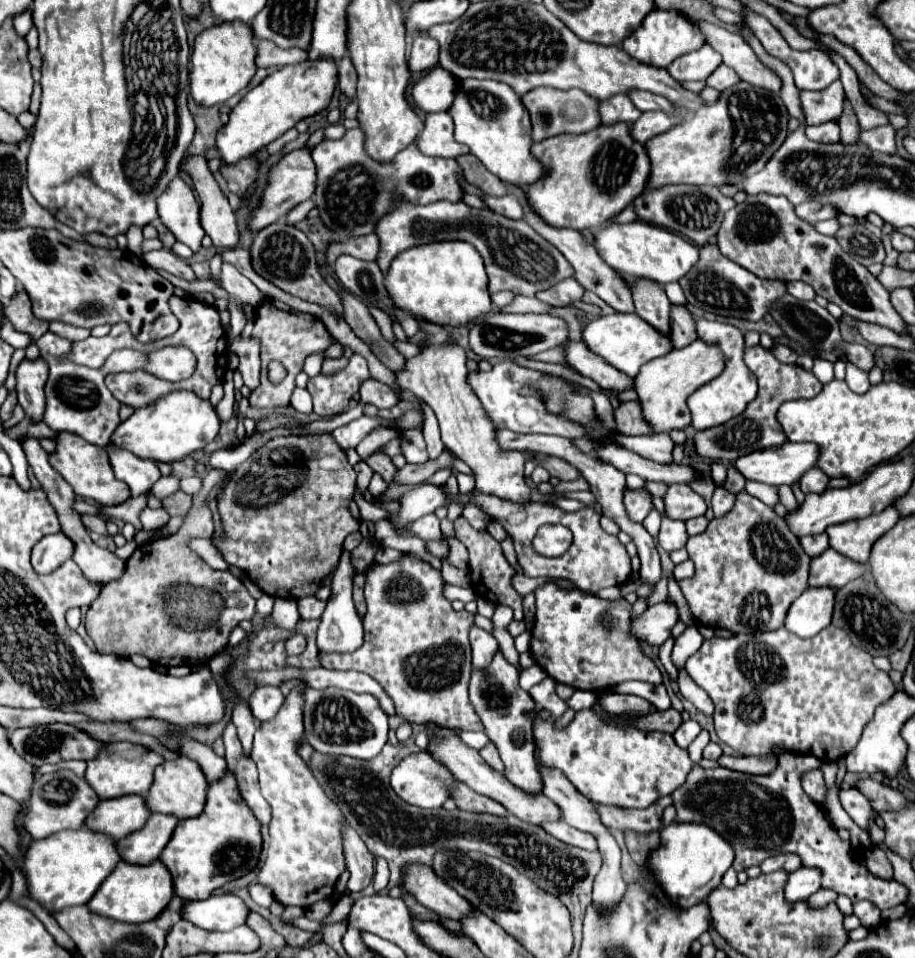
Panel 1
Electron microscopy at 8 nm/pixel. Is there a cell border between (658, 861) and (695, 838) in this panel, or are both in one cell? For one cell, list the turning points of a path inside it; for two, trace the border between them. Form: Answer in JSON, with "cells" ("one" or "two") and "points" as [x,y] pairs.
{"cells":"one","points":[[679,862]]}

